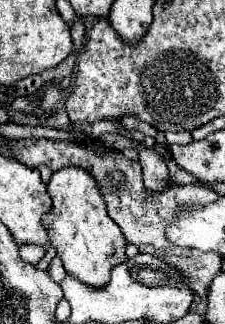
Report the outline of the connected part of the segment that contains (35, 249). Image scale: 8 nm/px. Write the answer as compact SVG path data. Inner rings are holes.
M20 245L20 257L30 261L30 263L38 263L44 257L44 249L38 245Z

